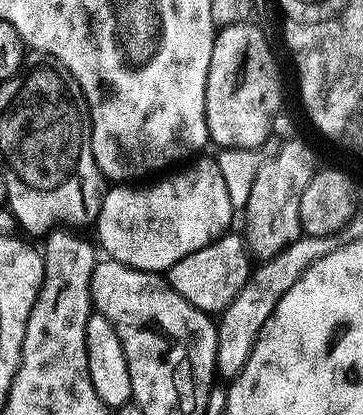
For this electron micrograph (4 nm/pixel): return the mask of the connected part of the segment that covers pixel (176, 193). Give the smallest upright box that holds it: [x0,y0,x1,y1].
[93,159,233,274]

